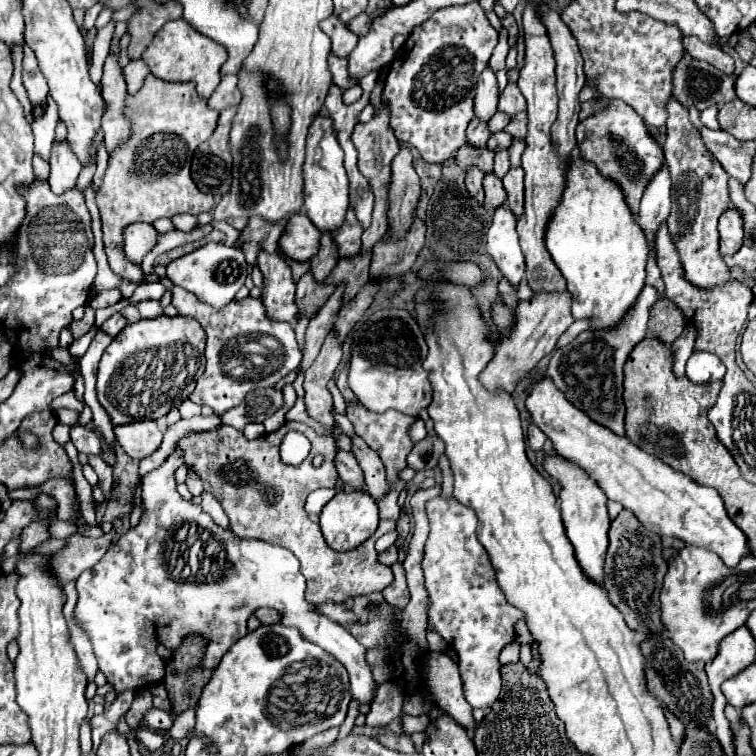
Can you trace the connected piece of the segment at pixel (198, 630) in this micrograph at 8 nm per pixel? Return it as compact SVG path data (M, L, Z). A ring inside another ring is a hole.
M174 450L166 458L164 466L142 478L144 512L140 522L122 534L120 540L110 542L110 548L102 560L94 568L80 574L76 580L78 604L74 608L74 620L90 638L94 656L98 660L98 670L104 672L114 690L140 690L162 682L172 652L176 652L190 634L198 634L206 640L206 652L200 668L214 670L230 646L246 634L248 618L258 608L266 606L280 610L282 622L286 626L296 626L304 638L316 642L336 660L340 660L350 674L352 698L360 704L370 704L378 684L372 678L370 664L366 662L366 648L340 624L316 614L314 606L304 600L306 582L300 572L298 558L282 546L254 538L238 538L230 528L216 526L216 522L212 522L212 518L208 518L208 514L204 514L198 504L184 500L176 492L174 470L178 466L182 466L182 456L178 450Z

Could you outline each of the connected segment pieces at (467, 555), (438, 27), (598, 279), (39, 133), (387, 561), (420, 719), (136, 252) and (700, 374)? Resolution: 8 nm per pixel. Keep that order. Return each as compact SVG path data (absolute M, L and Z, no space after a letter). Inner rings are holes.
M432 498L428 500L426 514L430 520L430 536L426 542L426 554L422 560L422 570L426 578L426 590L430 596L430 610L428 610L428 626L434 628L458 654L459 672L463 682L464 696L472 708L490 708L496 702L502 690L500 678L500 650L514 640L514 624L522 618L522 612L510 606L496 584L494 570L490 566L488 554L476 538L476 514L472 508L462 506L460 502Z
M468 2L468 6L448 6L448 10L438 10L436 14L432 14L432 18L428 18L424 24L416 26L416 30L412 30L412 34L408 36L408 40L404 42L404 46L396 52L392 64L390 64L390 70L388 70L388 78L386 78L385 86L382 92L382 102L390 108L390 126L396 134L396 138L400 142L406 142L410 146L414 146L420 156L426 160L426 162L444 162L448 160L460 146L464 146L466 142L466 126L468 122L474 118L474 112L472 112L472 106L474 106L474 90L476 90L476 82L478 82L478 76L482 74L484 66L488 66L488 60L492 56L492 50L494 46L498 44L498 32L490 26L484 10L480 8L478 2Z
M572 158L568 164L566 190L546 228L546 246L568 282L572 316L590 318L592 330L614 330L644 288L646 238L614 182L602 178L594 164L580 158Z
M50 95L47 96L47 108L44 116L36 118L32 124L34 130L34 146L36 152L40 156L44 156L44 160L48 160L50 156L50 148L52 148L52 140L54 140L54 128L56 122L59 121L58 106Z
M392 544L388 550L380 552L380 554L378 554L378 562L384 564L384 566L396 564L396 562L398 562L398 548L396 548L396 544Z
M422 714L422 716L402 716L402 730L404 730L404 734L414 734L414 732L424 732L426 730L426 726L428 726L428 722L430 722L430 718L426 716L426 714Z
M136 222L132 226L126 226L124 228L124 252L126 252L128 260L140 264L142 258L156 244L156 236L158 236L158 232L146 222Z
M694 352L686 362L686 376L698 384L710 384L724 378L724 364L710 352Z

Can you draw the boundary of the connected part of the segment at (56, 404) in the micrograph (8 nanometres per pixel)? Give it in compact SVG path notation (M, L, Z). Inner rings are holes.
M74 391L55 398L51 403L51 407L53 412L60 408L73 409L79 412L83 411L83 404L77 400Z

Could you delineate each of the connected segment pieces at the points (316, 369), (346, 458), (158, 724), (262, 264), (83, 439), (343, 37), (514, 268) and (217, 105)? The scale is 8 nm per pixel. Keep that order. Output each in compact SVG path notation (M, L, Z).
M330 332L316 362L304 372L304 402L310 416L330 416L332 420L332 394L328 390L328 382L342 358L342 346L338 346L338 342L336 334Z
M340 450L340 452L336 454L334 462L336 462L338 474L340 474L340 478L346 482L346 486L350 486L350 488L354 488L354 490L364 490L364 488L366 488L364 472L360 470L354 454Z
M152 706L142 719L142 727L133 730L133 733L139 729L155 728L160 730L168 730L172 727L173 720L168 711L161 710Z
M260 252L258 268L264 276L264 288L262 288L260 300L264 302L268 318L292 322L298 312L298 308L294 304L296 284L292 280L286 260L278 252L274 252L274 254Z
M72 426L70 438L72 438L74 446L78 448L78 452L82 452L82 454L100 454L100 438L92 430L88 430L84 426Z
M330 16L326 18L320 28L324 30L324 34L328 34L328 38L332 40L332 52L338 56L338 58L348 58L348 54L354 50L356 42L358 42L358 36L354 32L350 32L346 28L346 24L342 24L336 16Z
M500 206L494 212L486 250L502 272L502 278L506 278L516 288L524 278L524 254L518 246L516 218L506 206Z
M224 76L222 82L212 92L212 96L208 98L208 106L216 112L222 112L230 106L238 106L240 104L240 90L238 90L236 82L238 82L236 76Z

